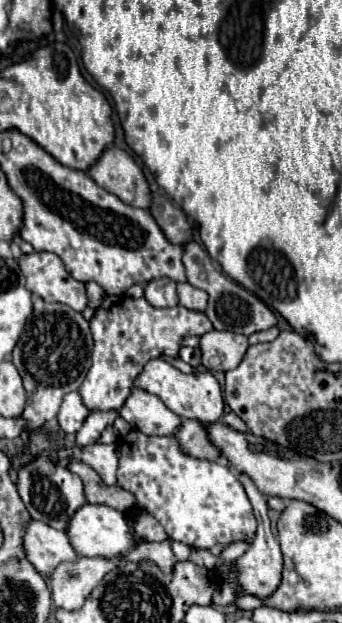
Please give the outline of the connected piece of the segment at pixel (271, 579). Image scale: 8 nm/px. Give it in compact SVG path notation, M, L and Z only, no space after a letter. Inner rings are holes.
M236 472L238 480L242 482L250 502L252 502L252 508L254 508L254 514L256 514L256 520L258 520L258 530L256 530L256 538L250 546L250 550L240 556L234 564L234 570L230 572L228 580L218 584L216 592L214 592L214 604L216 606L228 606L238 594L236 594L236 584L240 586L240 594L254 594L254 596L270 596L280 580L282 580L282 552L280 552L280 544L278 540L272 536L272 530L270 530L270 518L268 518L268 506L266 506L266 496L258 492L258 488L254 486L254 482L246 476L246 474L240 474Z

